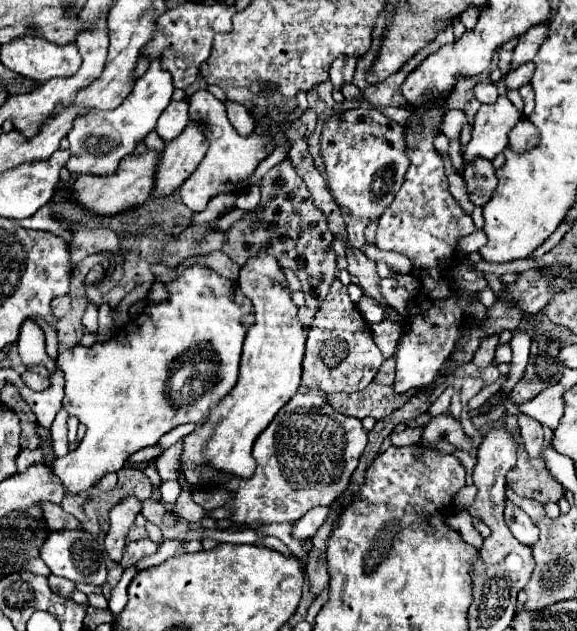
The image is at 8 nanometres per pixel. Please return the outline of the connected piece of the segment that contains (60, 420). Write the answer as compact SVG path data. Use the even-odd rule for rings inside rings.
M62 407L58 413L56 413L56 419L50 427L50 433L52 438L52 444L56 457L63 457L69 453L69 441L67 438L67 421L68 413L66 409Z

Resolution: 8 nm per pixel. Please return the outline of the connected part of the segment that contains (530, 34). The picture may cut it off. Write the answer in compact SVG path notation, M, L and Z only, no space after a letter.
M548 23L536 25L530 31L526 31L520 39L518 45L514 49L514 57L512 57L512 69L516 69L518 65L532 61L534 55L540 49L540 43L544 43L544 39L548 39Z

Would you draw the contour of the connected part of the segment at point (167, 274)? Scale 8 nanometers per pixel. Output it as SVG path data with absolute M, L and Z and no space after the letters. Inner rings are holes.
M154 265L154 273L156 273L156 279L162 283L170 283L176 279L174 269L168 269L166 265Z

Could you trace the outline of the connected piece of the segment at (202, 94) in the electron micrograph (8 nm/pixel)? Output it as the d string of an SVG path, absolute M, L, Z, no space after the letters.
M206 89L196 91L194 95L188 97L188 105L190 105L190 119L192 121L202 121L208 127L208 141L210 141L210 149L206 153L206 157L202 159L202 163L198 165L198 169L182 183L180 187L180 195L186 207L190 207L192 211L204 211L206 203L222 193L222 191L238 191L240 187L246 185L246 179L254 173L254 169L258 167L258 163L272 151L272 139L264 137L264 135L250 135L250 137L242 137L236 133L236 129L228 123L226 117L226 107Z

